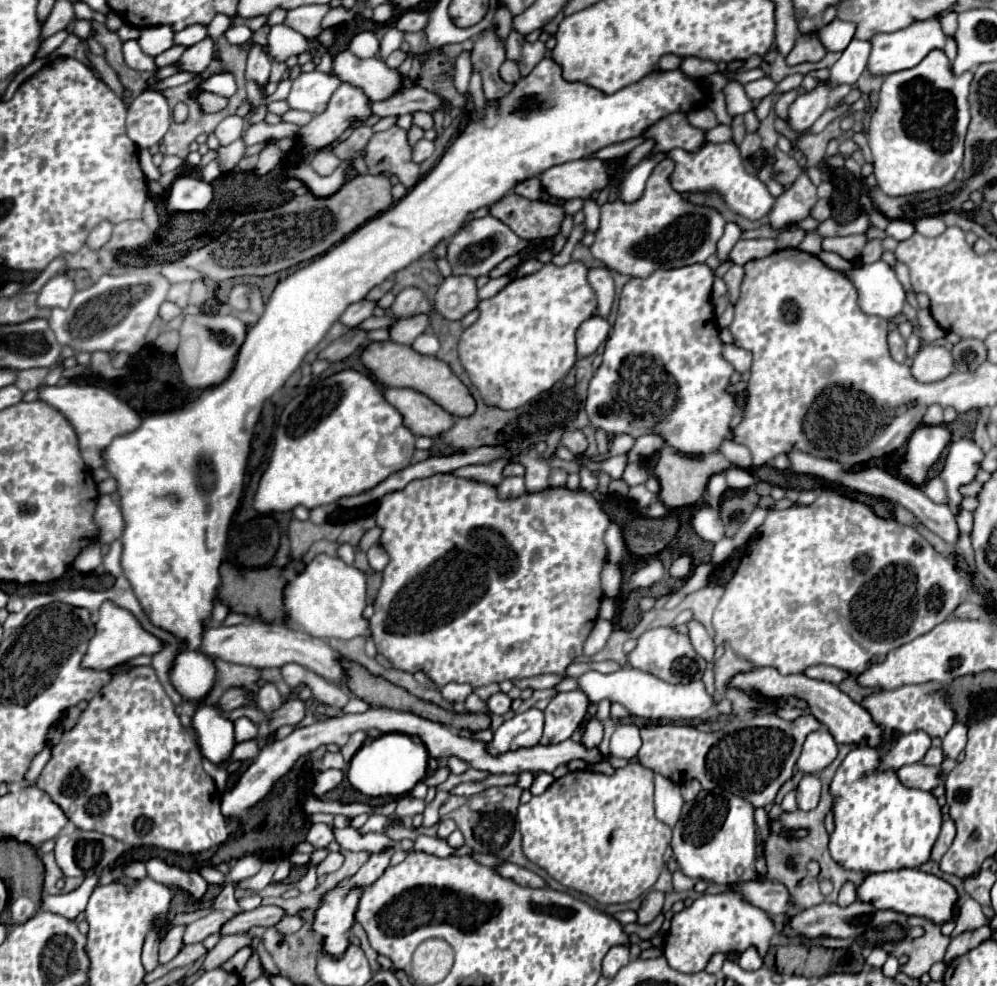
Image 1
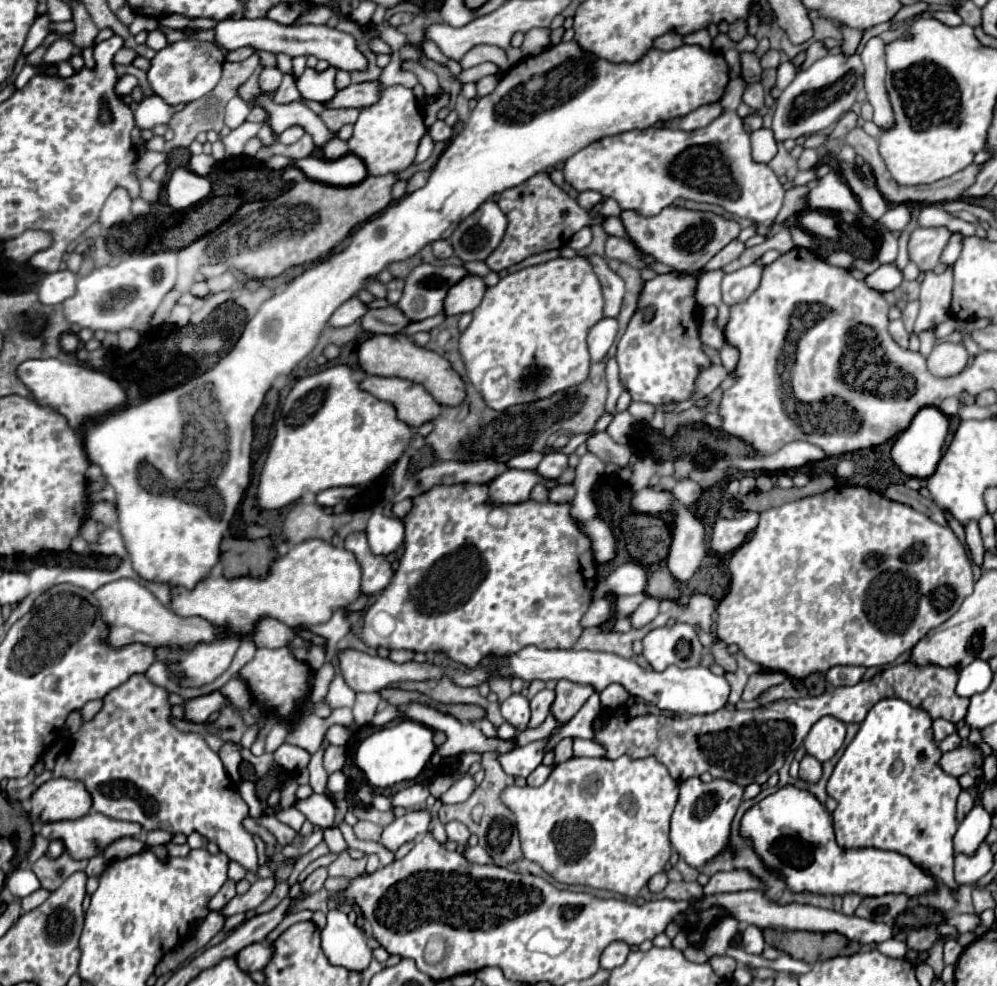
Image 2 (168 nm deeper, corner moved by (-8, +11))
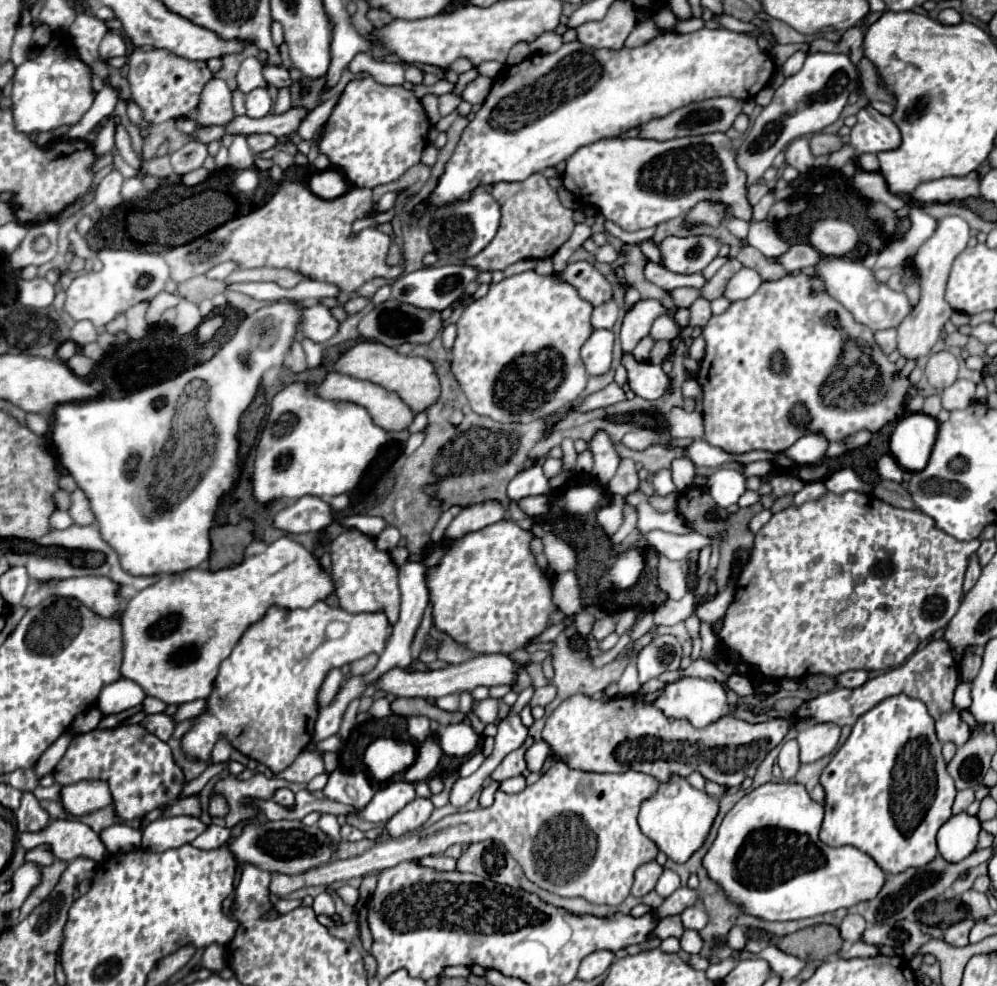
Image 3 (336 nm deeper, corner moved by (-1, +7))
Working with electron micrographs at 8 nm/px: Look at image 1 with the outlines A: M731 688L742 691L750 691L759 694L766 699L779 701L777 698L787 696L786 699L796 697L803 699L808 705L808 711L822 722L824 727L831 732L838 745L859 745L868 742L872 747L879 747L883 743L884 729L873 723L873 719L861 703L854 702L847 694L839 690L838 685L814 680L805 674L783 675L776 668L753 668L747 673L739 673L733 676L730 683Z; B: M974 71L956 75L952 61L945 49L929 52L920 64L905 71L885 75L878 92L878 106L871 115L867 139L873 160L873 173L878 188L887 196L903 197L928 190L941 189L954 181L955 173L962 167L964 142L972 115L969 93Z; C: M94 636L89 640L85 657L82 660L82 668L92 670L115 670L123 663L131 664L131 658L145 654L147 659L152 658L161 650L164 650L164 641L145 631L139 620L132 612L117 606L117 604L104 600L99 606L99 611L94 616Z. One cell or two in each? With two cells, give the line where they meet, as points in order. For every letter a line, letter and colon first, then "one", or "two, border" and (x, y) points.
A: one
B: one
C: one

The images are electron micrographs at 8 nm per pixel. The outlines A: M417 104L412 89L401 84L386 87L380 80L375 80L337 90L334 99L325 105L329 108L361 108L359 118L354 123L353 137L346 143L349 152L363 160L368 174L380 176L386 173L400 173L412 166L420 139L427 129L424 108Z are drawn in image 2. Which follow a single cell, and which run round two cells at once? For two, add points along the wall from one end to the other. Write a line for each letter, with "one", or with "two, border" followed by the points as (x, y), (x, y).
A: two, border (384, 86), (376, 102), (361, 108)

